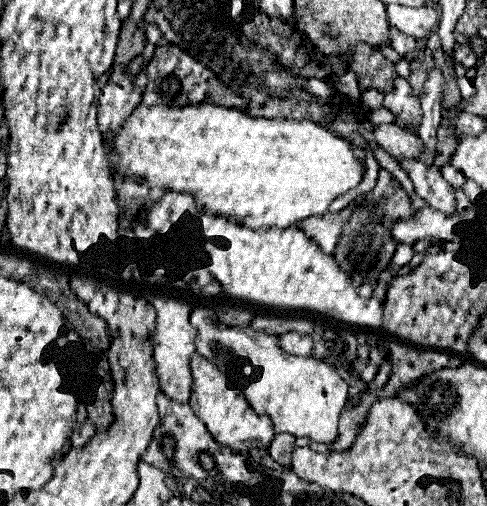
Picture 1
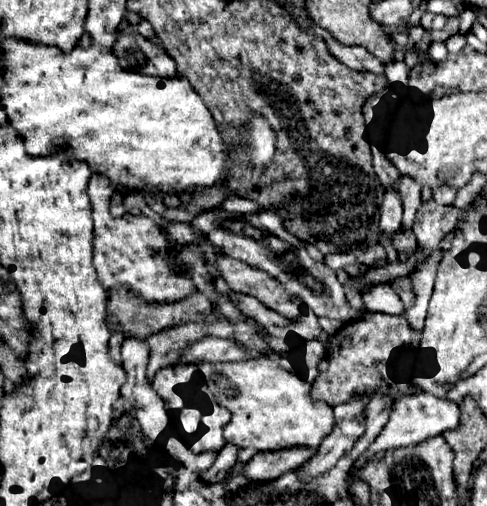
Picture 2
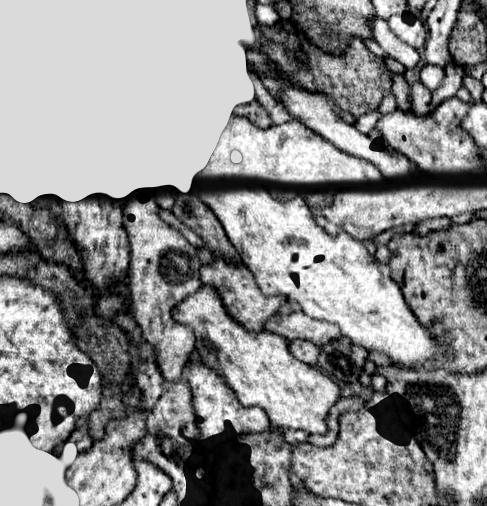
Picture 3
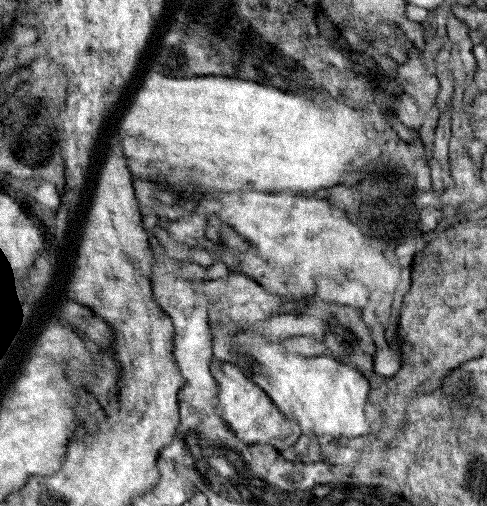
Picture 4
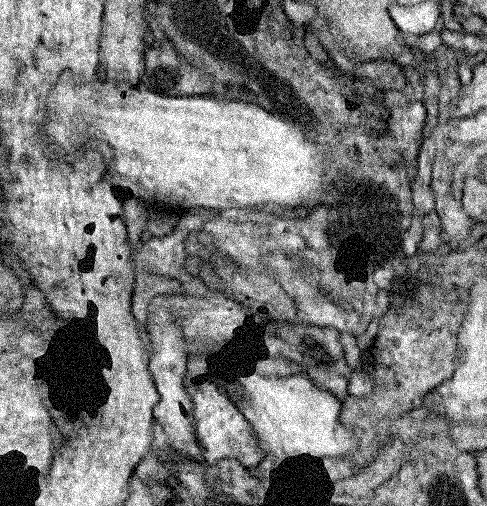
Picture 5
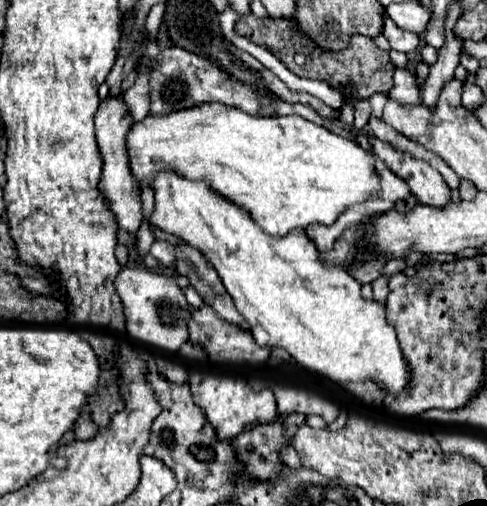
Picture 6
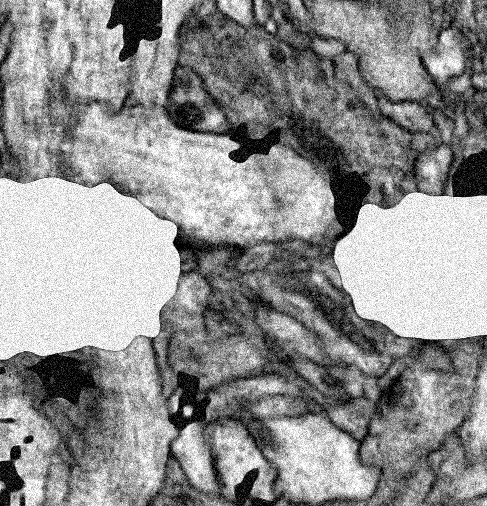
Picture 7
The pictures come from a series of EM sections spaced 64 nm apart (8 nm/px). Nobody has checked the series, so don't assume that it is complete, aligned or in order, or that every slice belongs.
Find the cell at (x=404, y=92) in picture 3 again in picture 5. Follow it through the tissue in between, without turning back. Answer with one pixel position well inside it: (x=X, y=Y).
(x=407, y=119)

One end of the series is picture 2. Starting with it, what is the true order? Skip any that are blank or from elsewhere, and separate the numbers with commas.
2, 7, 5, 4, 1, 6, 3

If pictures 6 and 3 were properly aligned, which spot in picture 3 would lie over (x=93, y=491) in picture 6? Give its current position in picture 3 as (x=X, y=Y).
(x=90, y=495)

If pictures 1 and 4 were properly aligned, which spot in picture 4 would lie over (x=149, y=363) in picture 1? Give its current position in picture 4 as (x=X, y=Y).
(x=167, y=366)

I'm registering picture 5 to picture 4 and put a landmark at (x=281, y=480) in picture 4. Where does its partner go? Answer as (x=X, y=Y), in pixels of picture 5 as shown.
(x=246, y=496)

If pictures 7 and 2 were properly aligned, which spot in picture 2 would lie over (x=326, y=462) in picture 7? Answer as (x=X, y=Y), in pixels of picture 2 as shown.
(x=278, y=405)

